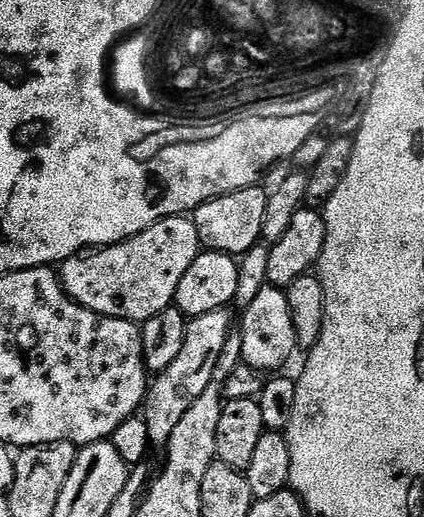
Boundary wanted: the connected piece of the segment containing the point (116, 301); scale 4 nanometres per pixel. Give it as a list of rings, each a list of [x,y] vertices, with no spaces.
[[[186,214],[169,216],[118,244],[86,250],[62,261],[62,288],[77,304],[96,314],[145,322],[174,304],[176,286],[188,266],[196,262],[199,251],[193,219]]]

